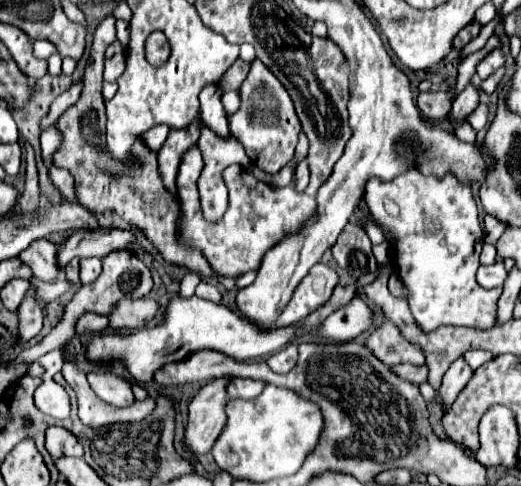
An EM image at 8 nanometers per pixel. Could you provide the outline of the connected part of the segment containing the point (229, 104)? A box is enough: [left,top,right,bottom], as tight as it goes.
[222,91,240,115]

